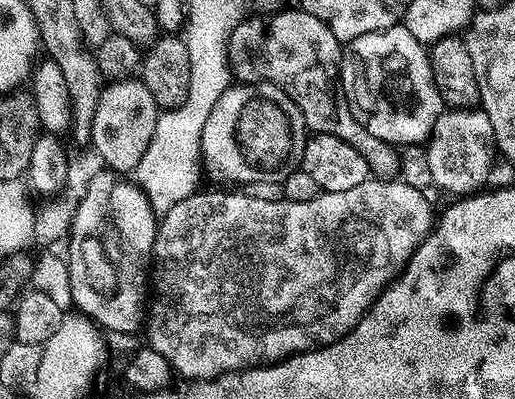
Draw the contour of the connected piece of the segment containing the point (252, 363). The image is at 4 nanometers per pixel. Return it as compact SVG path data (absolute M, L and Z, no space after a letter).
M368 177L361 185L356 185L353 189L344 189L341 193L329 193L328 191L320 193L317 197L313 197L313 201L297 201L289 203L286 201L263 201L257 197L247 196L244 193L238 195L226 195L226 190L215 189L219 191L206 191L200 189L195 194L185 197L185 201L177 201L173 205L173 209L169 209L158 220L157 230L155 233L155 250L153 252L153 298L149 303L149 318L145 323L145 332L149 338L149 346L157 349L157 353L161 353L161 357L165 357L165 361L169 361L169 365L180 376L184 375L187 381L206 381L208 379L218 379L221 375L228 375L234 371L246 371L248 367L262 367L269 363L278 363L281 359L288 359L291 355L299 355L303 351L316 351L319 347L327 347L331 343L336 343L338 339L344 339L354 327L361 321L361 317L366 313L373 304L375 299L387 287L394 283L395 279L407 267L407 263L413 257L413 253L427 240L433 226L433 215L431 219L431 203L426 199L427 195L422 190L411 188L410 185L402 181L394 179L376 179Z

